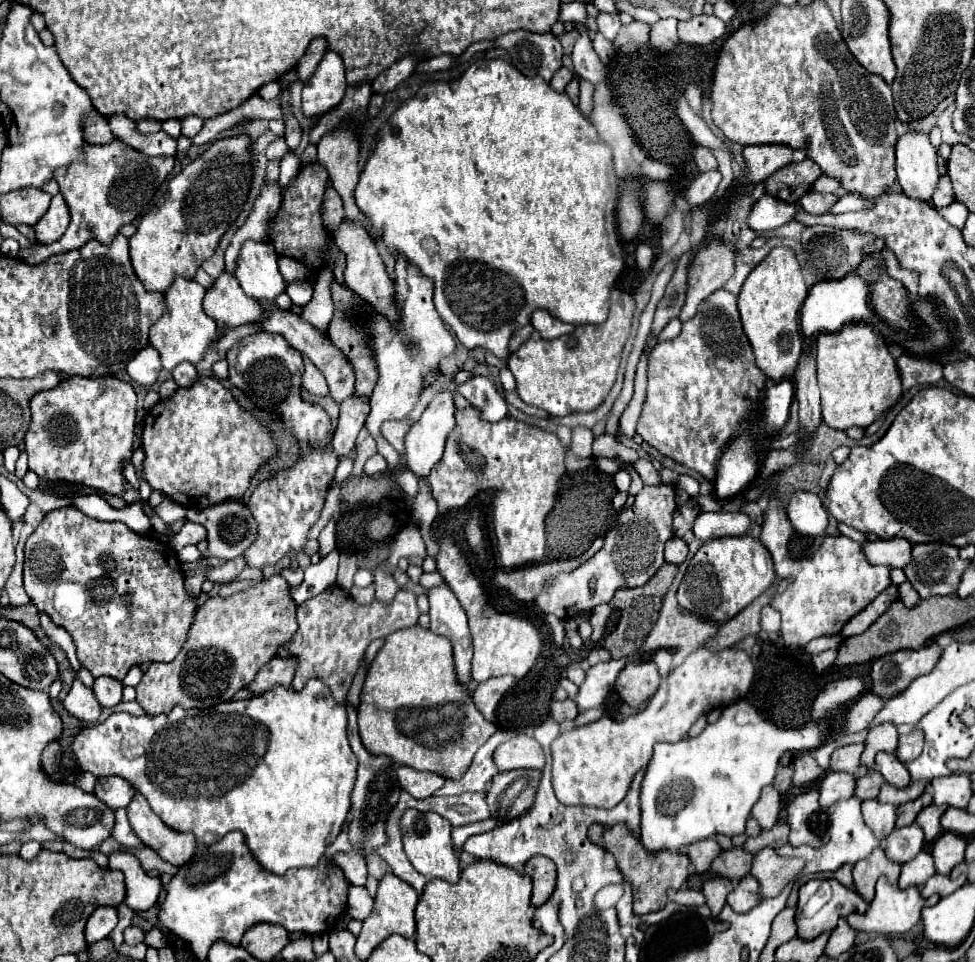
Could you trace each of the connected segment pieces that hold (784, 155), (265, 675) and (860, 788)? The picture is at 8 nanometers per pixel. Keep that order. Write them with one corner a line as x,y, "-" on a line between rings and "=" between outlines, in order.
747,145
743,149
743,157
749,165
749,175
739,181
737,191
741,191
747,181
765,181
779,167
789,165
793,161
793,149
789,145
=
295,655
291,657
275,657
267,665
263,665
255,677
255,681
249,685
249,689
259,695
265,693
267,689
273,689
275,685
281,687
291,687
293,685
293,675
295,675
297,659
=
875,771
875,773
869,773
869,775
861,777
861,779
857,779
857,785
855,785
855,797
861,799
861,801
875,799
883,783
885,783
885,781
883,781
881,773
877,773
877,771

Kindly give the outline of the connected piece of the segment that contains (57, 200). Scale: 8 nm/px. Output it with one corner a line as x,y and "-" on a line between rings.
55,195
51,199
51,205
49,205
47,213
37,221
37,225
33,229
35,229
37,241
41,245
49,245
49,243
57,241
65,233
67,225
69,225
67,203
63,201
61,195

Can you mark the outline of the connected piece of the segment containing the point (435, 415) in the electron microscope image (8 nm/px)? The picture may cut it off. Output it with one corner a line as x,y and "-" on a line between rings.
447,389
447,391
439,393
429,403
429,407
423,411
421,419
409,429
409,433
405,437
405,463
415,475
427,475
431,471
431,467
437,465
437,461
443,455
447,435
455,427
455,417
453,417
453,413
455,413
455,393
457,393
455,389

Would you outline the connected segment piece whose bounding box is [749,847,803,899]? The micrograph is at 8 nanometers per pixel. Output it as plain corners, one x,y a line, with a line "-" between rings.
765,847
753,857
753,865
749,875
753,875
761,885
761,897
775,897
787,883
795,879
795,875
801,871
803,861
801,859
785,859
775,855
773,847

